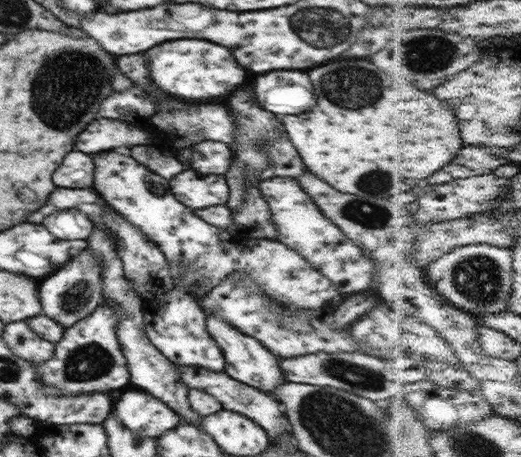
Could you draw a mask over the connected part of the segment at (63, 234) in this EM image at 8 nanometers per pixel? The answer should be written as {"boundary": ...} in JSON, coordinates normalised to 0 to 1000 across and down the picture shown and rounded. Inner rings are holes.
{"boundary":[[[152,457],[106,462],[84,475],[81,492],[115,525],[163,527],[179,510],[179,484]]]}

